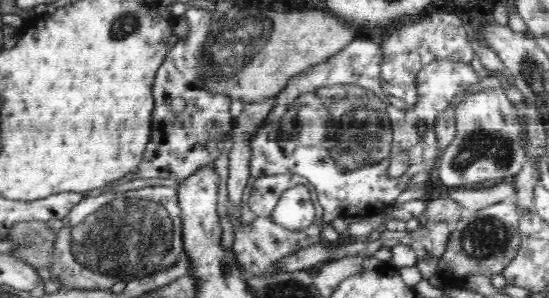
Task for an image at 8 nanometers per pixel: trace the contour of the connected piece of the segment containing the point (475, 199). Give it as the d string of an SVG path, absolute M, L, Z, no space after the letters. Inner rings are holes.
M513 179L501 180L500 183L488 188L472 189L472 187L465 186L449 188L445 197L459 203L464 210L461 217L465 217L473 212L485 209L487 205L500 203L509 196L515 196Z

